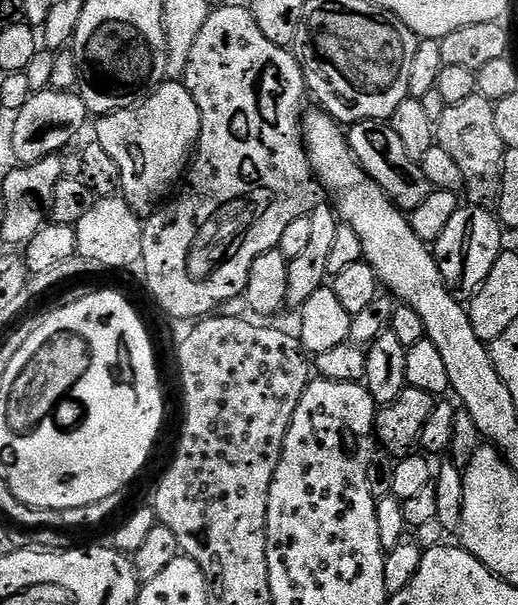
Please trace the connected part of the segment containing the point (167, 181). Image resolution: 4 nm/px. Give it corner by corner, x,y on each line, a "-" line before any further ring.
165,80
144,101
125,110
105,114
97,122
100,123
96,126
95,141
100,142
102,148
106,148
106,153
114,159
114,164
118,164
119,193
137,214
147,216
153,213
169,197
168,189
185,177
196,144
200,141
200,113
198,104
194,104
194,96
190,96
183,81

